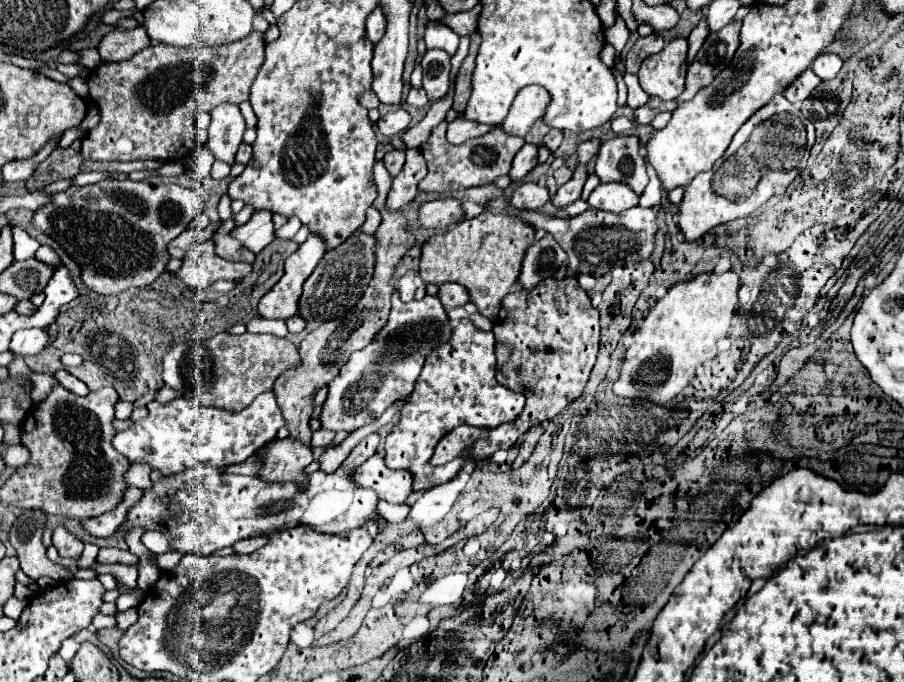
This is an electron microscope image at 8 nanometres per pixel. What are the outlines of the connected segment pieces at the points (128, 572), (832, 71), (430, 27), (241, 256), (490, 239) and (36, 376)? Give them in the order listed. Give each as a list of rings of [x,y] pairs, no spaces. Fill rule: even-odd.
[[[95,562],[91,566],[91,569],[98,575],[100,574],[100,569],[115,569],[115,577],[117,577],[123,585],[127,585],[127,587],[131,587],[131,589],[135,589],[135,585],[137,585],[137,565],[119,565],[119,563],[99,564]]]
[[[821,53],[815,61],[813,61],[813,71],[815,75],[819,75],[821,79],[833,79],[839,69],[841,69],[843,61],[835,55],[835,53]]]
[[[429,21],[425,27],[425,43],[427,43],[427,49],[441,49],[453,57],[459,47],[459,35],[453,33],[443,23]]]
[[[229,219],[225,223],[221,223],[221,227],[215,231],[215,235],[211,237],[213,243],[215,243],[215,253],[219,257],[225,257],[225,259],[235,259],[235,261],[247,261],[247,263],[253,263],[255,259],[255,253],[249,251],[249,249],[243,249],[243,245],[239,241],[227,241],[227,237],[231,235],[231,229],[235,227],[235,221]]]
[[[483,211],[473,219],[457,223],[443,235],[433,235],[423,243],[419,277],[425,283],[461,283],[469,289],[471,301],[479,313],[491,321],[497,319],[501,299],[517,283],[517,271],[521,271],[521,255],[525,247],[533,243],[533,227],[521,223],[521,219],[509,219],[509,215]]]
[[[33,373],[31,375],[31,383],[33,383],[33,389],[31,389],[31,399],[33,403],[39,403],[47,397],[47,393],[51,391],[51,387],[57,383],[53,375],[47,375],[47,373]]]

